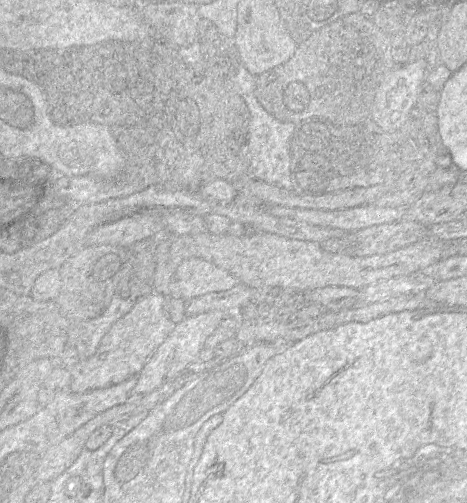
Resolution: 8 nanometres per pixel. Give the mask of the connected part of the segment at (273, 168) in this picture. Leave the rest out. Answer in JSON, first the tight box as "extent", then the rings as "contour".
{"extent":[231,63,296,190],"contour":[[[243,63],[239,64],[239,70],[231,80],[232,86],[244,99],[249,111],[245,126],[248,174],[267,184],[292,190],[291,139],[296,124],[280,121],[264,109],[255,96],[256,82],[257,76],[251,74]]]}

